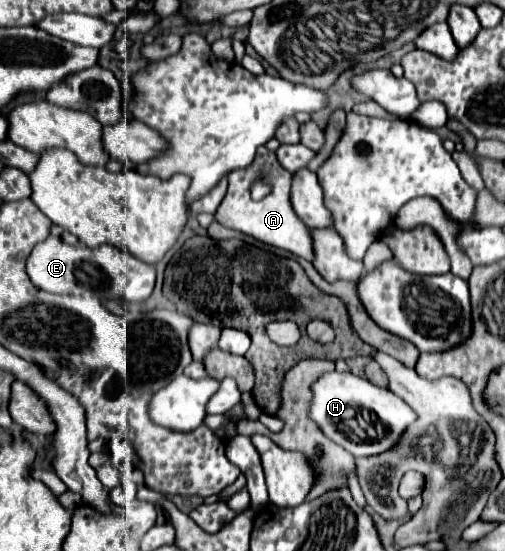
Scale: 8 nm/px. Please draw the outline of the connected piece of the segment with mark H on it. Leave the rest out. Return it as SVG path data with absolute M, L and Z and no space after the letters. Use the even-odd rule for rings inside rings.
M329 372L313 384L313 408L309 414L333 442L357 458L377 456L395 448L405 430L417 420L417 414L405 400L387 388L379 388L369 380L341 372ZM379 422L383 430L379 428Z

